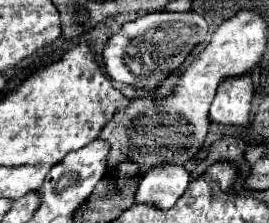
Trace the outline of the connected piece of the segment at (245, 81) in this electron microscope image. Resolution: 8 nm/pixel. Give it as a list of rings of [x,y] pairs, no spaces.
[[[241,75],[227,79],[219,85],[215,101],[211,103],[211,121],[221,125],[241,125],[249,123],[251,113],[251,99],[253,99],[253,85],[251,77]]]

